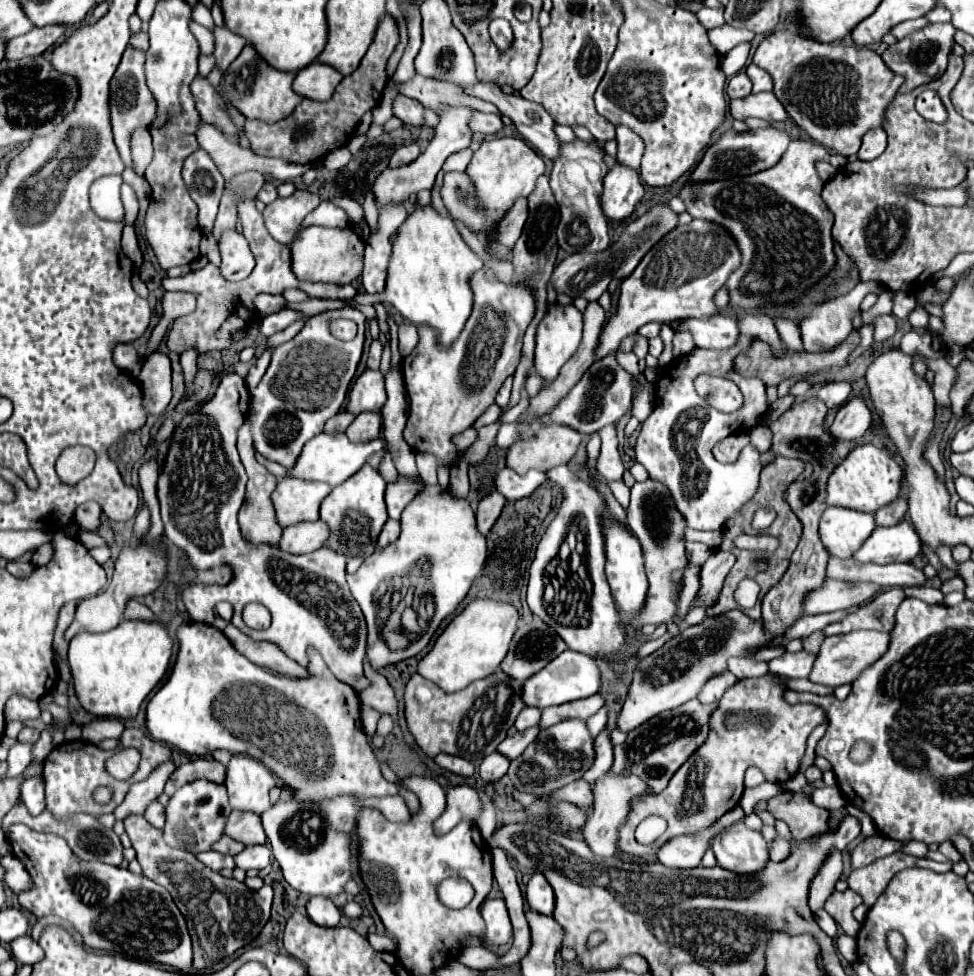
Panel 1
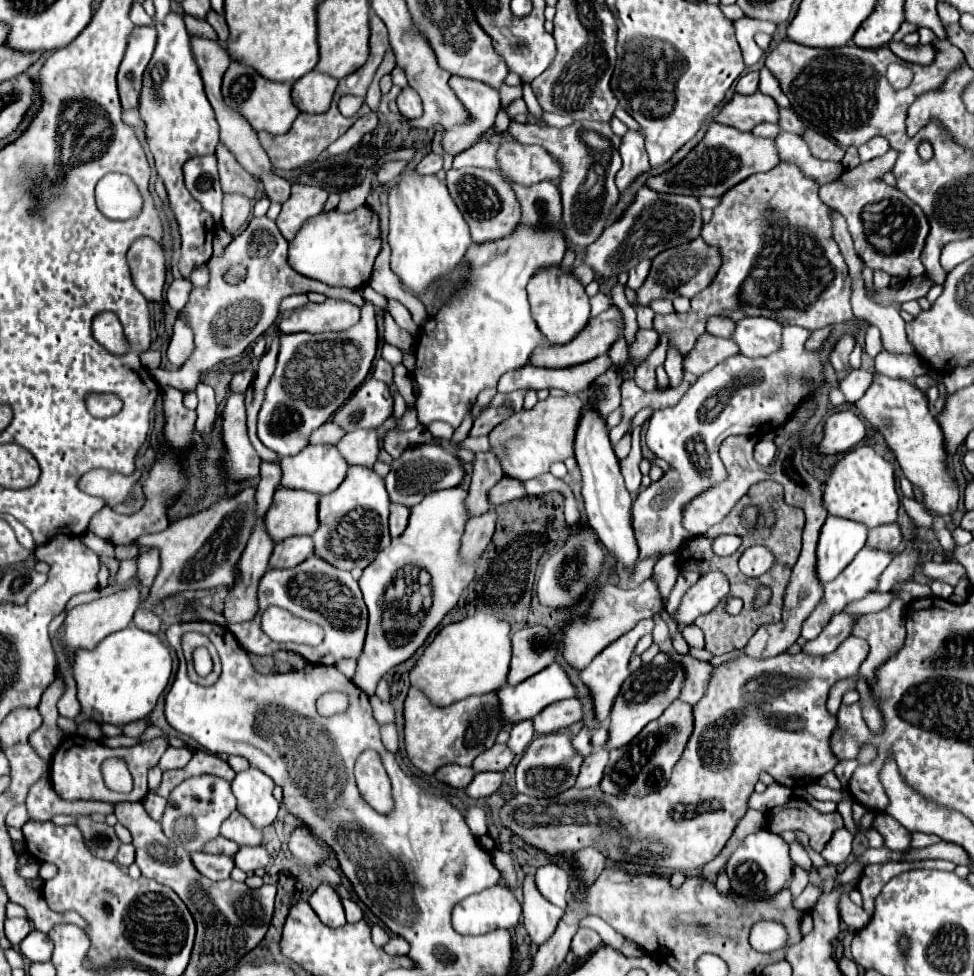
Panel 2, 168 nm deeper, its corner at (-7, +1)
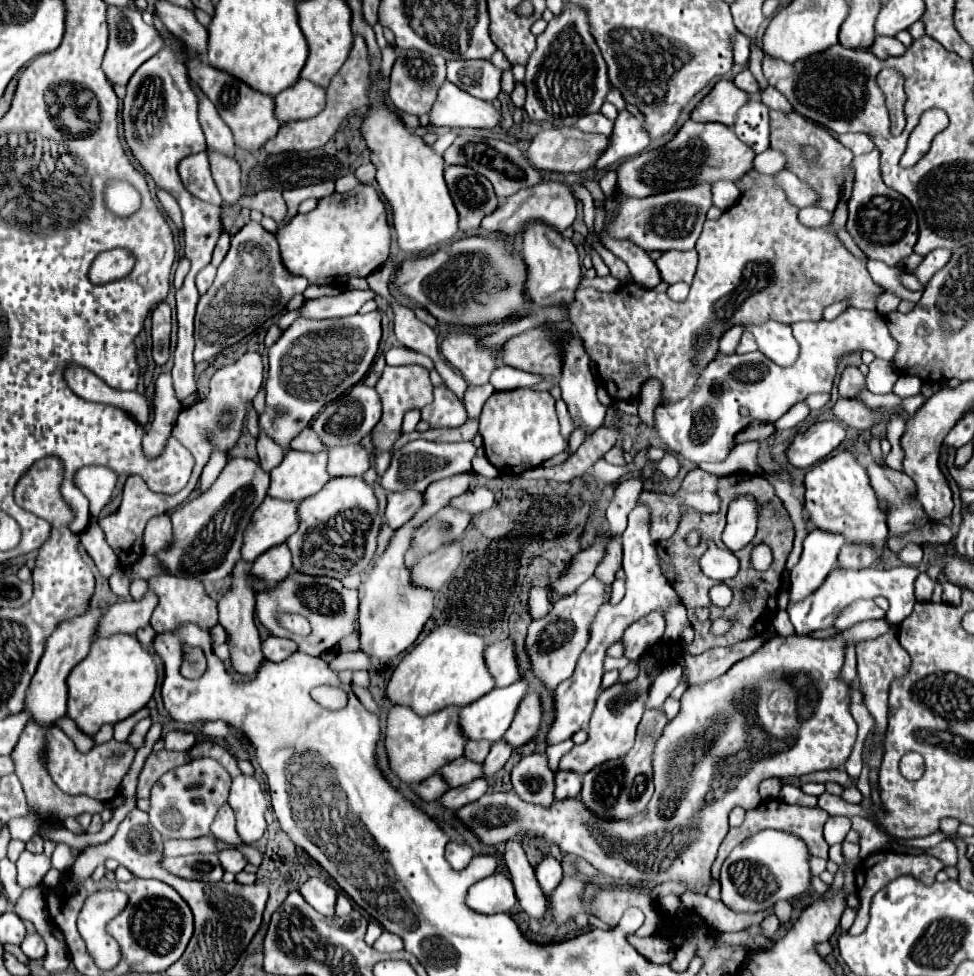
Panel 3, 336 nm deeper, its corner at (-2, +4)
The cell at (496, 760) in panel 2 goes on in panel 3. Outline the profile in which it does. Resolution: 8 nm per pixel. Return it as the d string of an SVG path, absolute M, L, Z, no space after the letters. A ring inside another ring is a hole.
M461 756L461 758L453 760L453 762L449 762L447 766L443 766L441 774L445 776L445 780L449 782L451 788L457 788L461 784L467 784L467 782L479 778L483 774L483 764Z

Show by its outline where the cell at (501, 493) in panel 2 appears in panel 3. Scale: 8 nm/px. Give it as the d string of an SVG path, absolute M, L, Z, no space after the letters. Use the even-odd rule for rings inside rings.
M475 486L467 490L463 496L457 496L455 500L451 500L451 506L459 510L467 510L471 514L479 514L489 510L493 502L495 502L495 492L491 492L487 486Z

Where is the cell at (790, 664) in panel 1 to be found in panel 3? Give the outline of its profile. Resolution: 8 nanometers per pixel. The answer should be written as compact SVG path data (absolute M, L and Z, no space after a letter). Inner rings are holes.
M859 600L855 604L851 604L847 610L843 610L835 622L833 622L833 628L835 630L847 630L859 622L865 622L865 620L879 620L883 618L885 612L873 602L873 600Z

